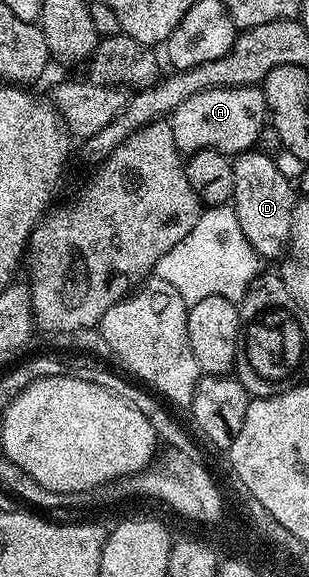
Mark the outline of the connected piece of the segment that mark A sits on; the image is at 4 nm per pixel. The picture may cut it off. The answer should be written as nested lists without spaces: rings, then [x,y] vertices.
[[[257,86],[212,88],[196,92],[187,98],[187,102],[179,102],[168,121],[171,134],[175,134],[175,146],[182,154],[210,148],[232,158],[238,152],[248,152],[256,145],[259,132],[267,123],[265,93]]]

